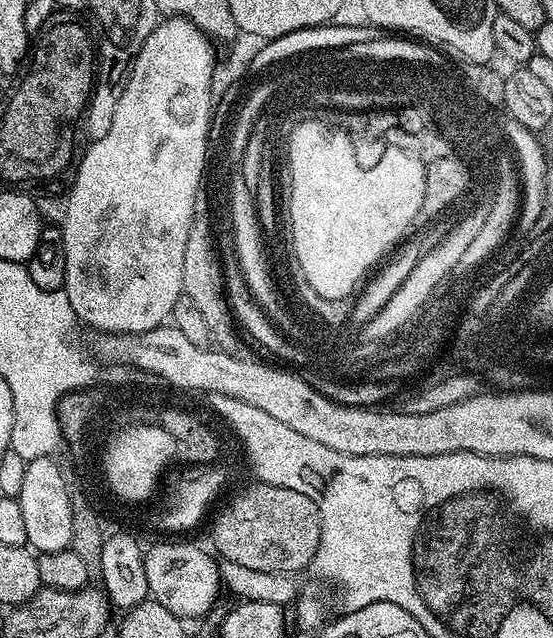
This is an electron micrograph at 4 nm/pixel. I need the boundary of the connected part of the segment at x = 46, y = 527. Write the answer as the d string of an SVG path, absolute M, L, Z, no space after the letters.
M53 458L29 460L24 469L24 486L17 501L28 524L28 544L35 552L56 553L71 546L72 501L68 497L61 469Z

